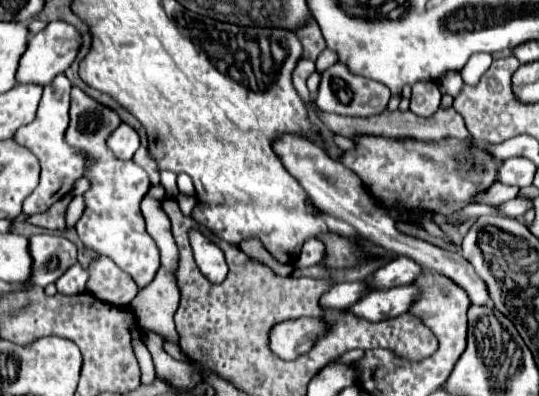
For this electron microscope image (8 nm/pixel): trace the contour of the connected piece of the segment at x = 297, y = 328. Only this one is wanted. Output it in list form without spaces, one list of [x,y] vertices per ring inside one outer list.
[[[295,318],[279,322],[271,328],[269,346],[275,356],[283,360],[299,358],[315,346],[315,342],[329,330],[329,324],[323,318]]]

